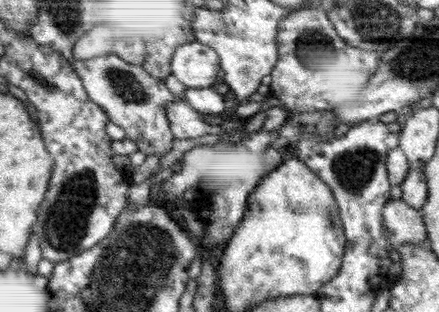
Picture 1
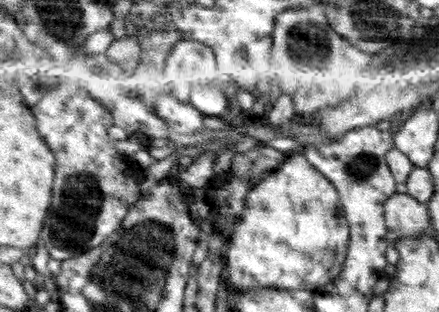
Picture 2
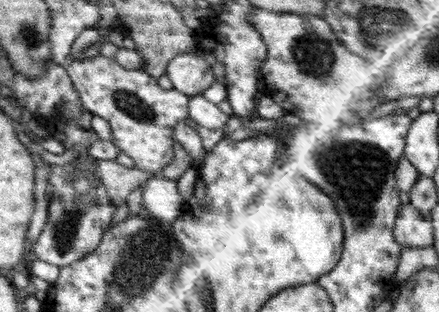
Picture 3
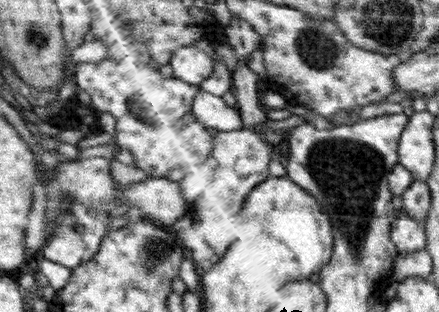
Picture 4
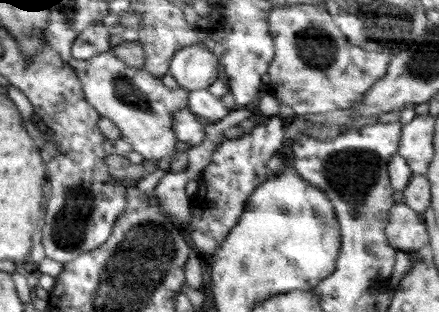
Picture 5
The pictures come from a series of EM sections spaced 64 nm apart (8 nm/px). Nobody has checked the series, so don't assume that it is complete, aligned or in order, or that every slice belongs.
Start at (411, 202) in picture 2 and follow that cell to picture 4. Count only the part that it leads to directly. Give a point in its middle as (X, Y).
(409, 235)

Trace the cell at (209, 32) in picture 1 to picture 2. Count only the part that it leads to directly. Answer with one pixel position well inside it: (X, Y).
(240, 26)

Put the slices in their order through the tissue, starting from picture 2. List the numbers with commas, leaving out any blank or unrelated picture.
2, 1, 5, 3, 4

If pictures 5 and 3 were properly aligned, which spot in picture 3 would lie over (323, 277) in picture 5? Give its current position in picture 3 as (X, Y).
(327, 273)

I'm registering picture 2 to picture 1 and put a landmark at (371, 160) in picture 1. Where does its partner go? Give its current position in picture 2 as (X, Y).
(375, 162)

